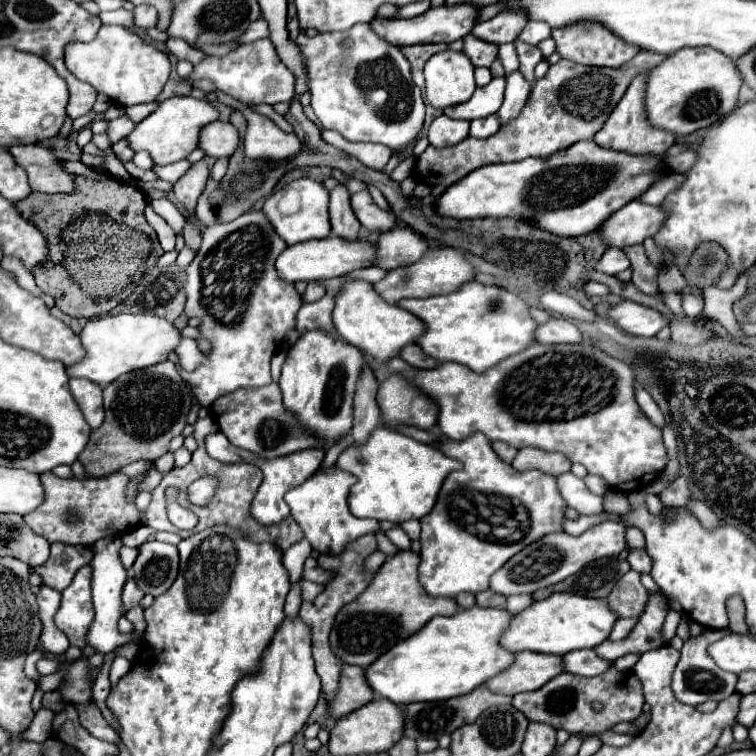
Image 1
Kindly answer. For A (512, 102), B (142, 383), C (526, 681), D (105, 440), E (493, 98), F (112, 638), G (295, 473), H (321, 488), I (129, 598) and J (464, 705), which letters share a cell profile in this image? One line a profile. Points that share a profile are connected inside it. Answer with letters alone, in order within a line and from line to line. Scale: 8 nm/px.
A
B D
C
E
F
G
H
I
J

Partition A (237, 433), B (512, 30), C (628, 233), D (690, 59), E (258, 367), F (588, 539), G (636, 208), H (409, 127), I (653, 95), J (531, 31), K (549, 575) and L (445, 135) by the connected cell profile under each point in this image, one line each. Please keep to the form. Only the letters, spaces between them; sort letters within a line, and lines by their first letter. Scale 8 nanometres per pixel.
A
B
C G
D I
E
F K
H
J
L

